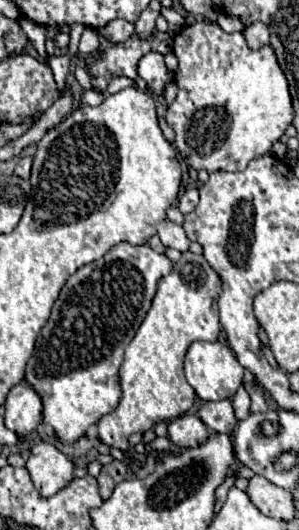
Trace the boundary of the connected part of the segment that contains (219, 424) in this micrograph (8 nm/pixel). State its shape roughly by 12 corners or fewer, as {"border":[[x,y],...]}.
{"border":[[230,400],[204,402],[200,420],[214,432],[236,426]]}

